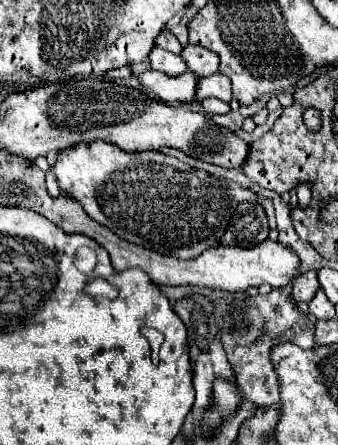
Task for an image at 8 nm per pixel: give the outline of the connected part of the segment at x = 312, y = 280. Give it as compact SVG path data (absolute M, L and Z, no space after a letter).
M305 271L301 273L293 283L293 299L295 301L311 301L311 297L319 289L317 271Z

